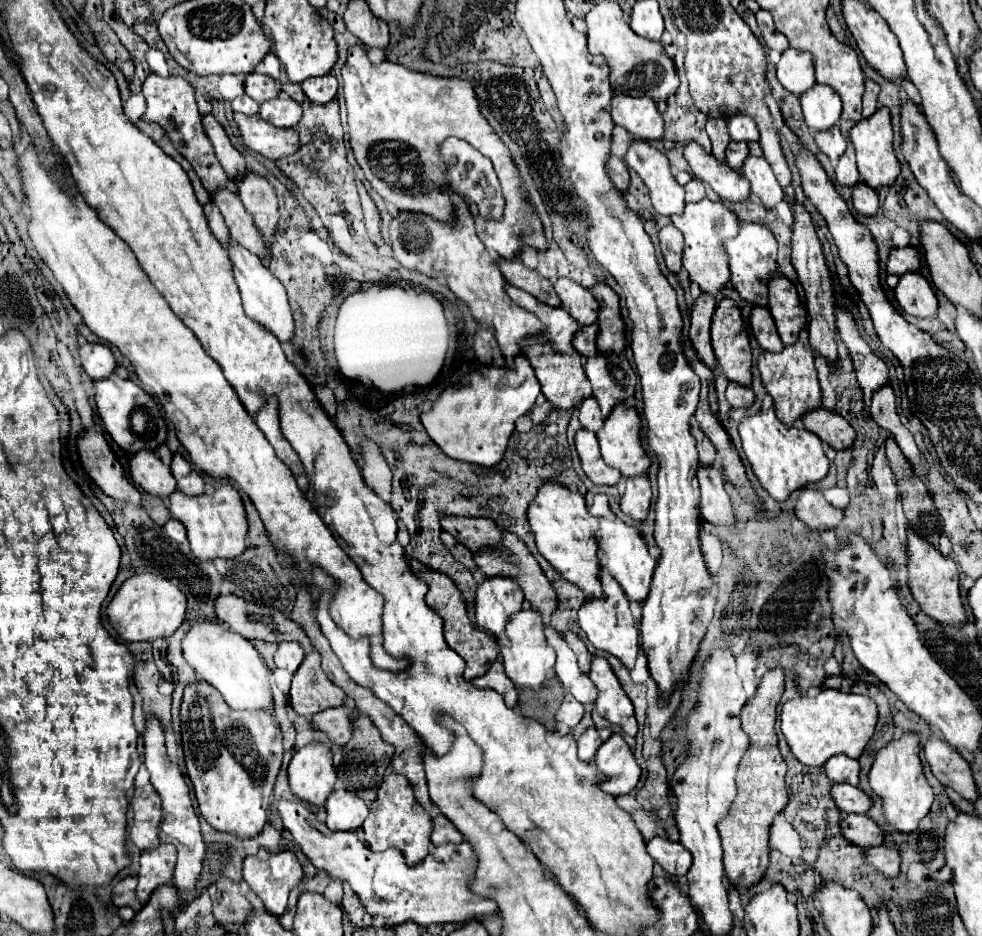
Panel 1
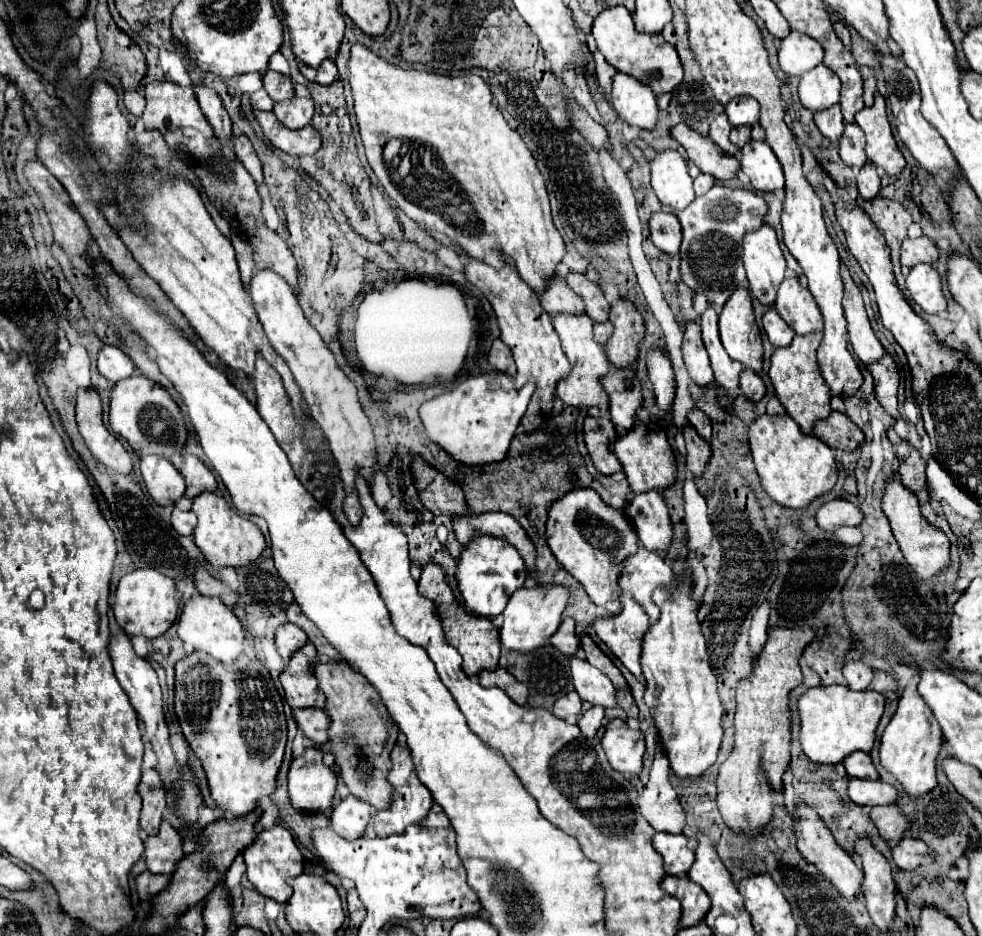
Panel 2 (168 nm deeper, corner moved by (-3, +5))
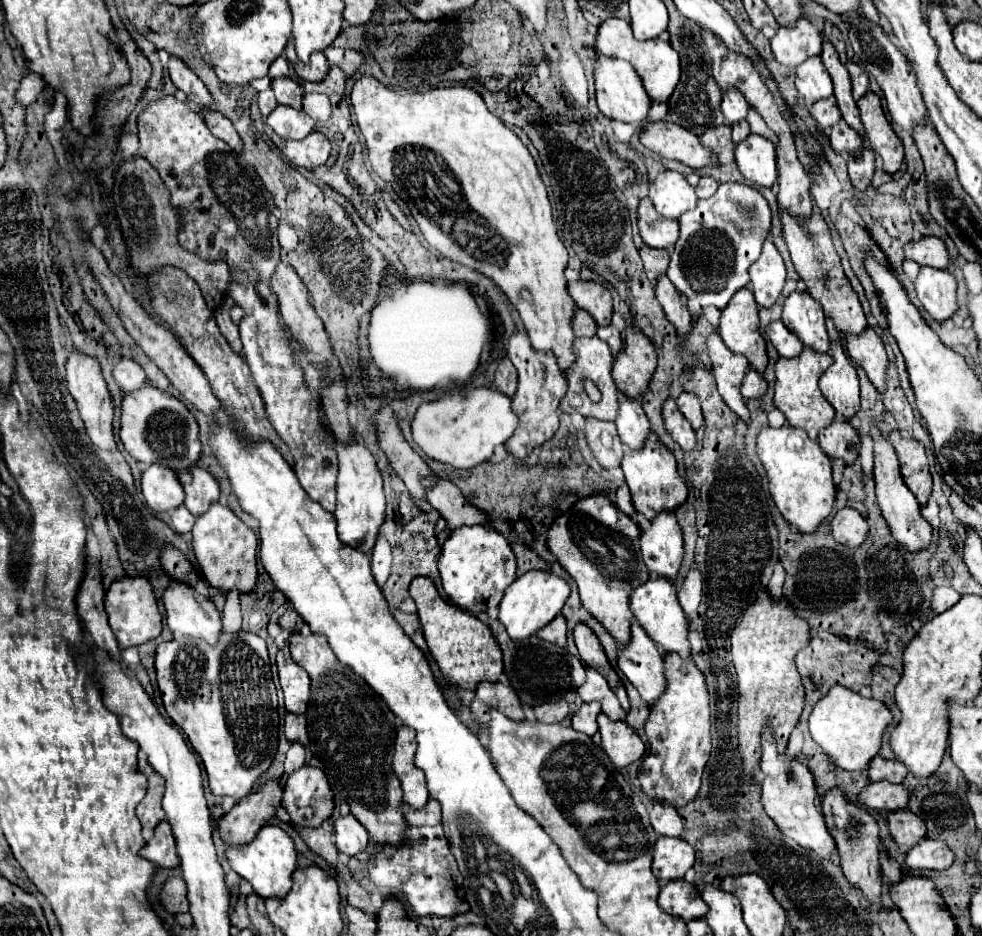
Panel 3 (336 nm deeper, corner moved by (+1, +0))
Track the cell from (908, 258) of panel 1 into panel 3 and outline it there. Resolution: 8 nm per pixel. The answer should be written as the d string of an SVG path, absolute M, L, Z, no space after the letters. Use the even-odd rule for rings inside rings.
M925 236L915 242L909 242L903 246L905 258L917 262L919 266L933 266L945 270L949 264L949 254L941 238L937 236Z

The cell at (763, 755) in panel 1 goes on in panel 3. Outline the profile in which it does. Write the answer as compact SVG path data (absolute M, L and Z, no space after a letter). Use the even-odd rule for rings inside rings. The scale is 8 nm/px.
M761 592L757 596L757 602L751 604L743 616L743 622L731 632L731 654L733 664L737 670L737 684L739 684L739 714L737 714L737 740L739 748L737 754L741 758L741 770L745 776L755 776L755 770L759 766L761 750L759 750L759 734L763 728L769 728L777 742L777 752L781 754L787 748L789 734L799 722L801 710L803 710L803 684L801 676L795 668L795 654L803 648L807 648L811 642L809 624L799 618L785 602L775 602L769 598L767 592Z

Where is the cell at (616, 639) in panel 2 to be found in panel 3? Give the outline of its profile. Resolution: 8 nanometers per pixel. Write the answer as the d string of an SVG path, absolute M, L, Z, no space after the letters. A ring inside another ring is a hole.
M637 620L631 624L631 640L617 644L617 666L649 706L665 690L661 652Z

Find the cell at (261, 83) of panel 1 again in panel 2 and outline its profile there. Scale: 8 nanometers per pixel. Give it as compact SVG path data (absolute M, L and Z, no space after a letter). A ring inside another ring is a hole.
M267 71L263 75L263 87L269 91L273 101L283 101L283 99L291 99L295 95L293 83L289 75L281 75L277 71Z

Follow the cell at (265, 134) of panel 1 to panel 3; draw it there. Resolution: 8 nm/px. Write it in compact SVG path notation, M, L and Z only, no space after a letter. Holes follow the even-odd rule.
M267 130L267 136L295 166L303 166L303 168L313 170L315 166L325 164L329 158L329 152L331 152L329 140L319 132L311 132L303 140L281 140L271 130Z

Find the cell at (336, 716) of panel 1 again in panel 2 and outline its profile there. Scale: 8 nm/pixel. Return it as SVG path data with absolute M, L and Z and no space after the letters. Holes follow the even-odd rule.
M293 709L293 719L297 721L299 729L313 743L325 743L327 741L329 717L323 709Z

